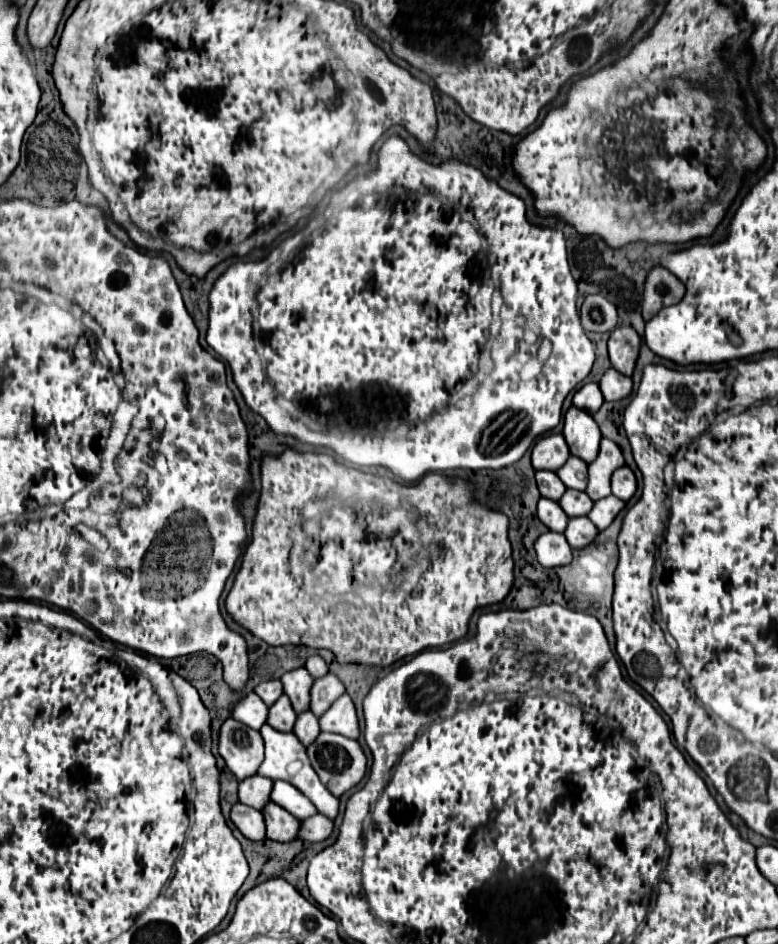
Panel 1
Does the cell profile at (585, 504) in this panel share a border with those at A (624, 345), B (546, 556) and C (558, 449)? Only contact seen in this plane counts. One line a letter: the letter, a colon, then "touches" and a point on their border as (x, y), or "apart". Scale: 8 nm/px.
A: apart
B: apart
C: apart

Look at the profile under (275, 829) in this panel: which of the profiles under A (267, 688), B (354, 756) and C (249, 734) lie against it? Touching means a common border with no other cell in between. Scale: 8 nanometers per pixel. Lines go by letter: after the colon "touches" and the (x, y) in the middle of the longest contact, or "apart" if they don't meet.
A: apart
B: apart
C: apart

